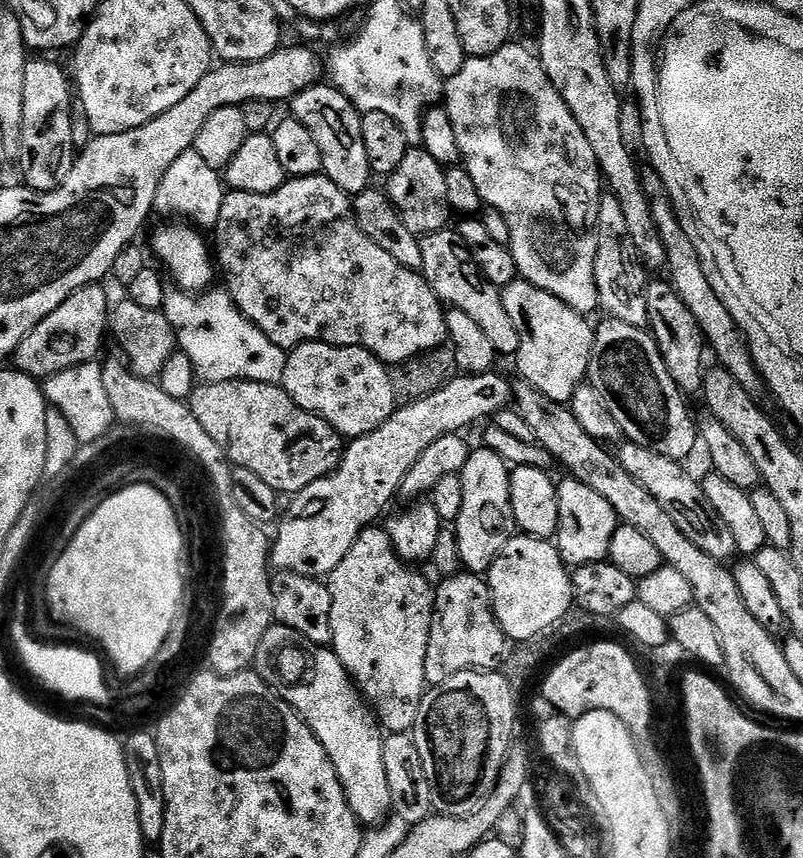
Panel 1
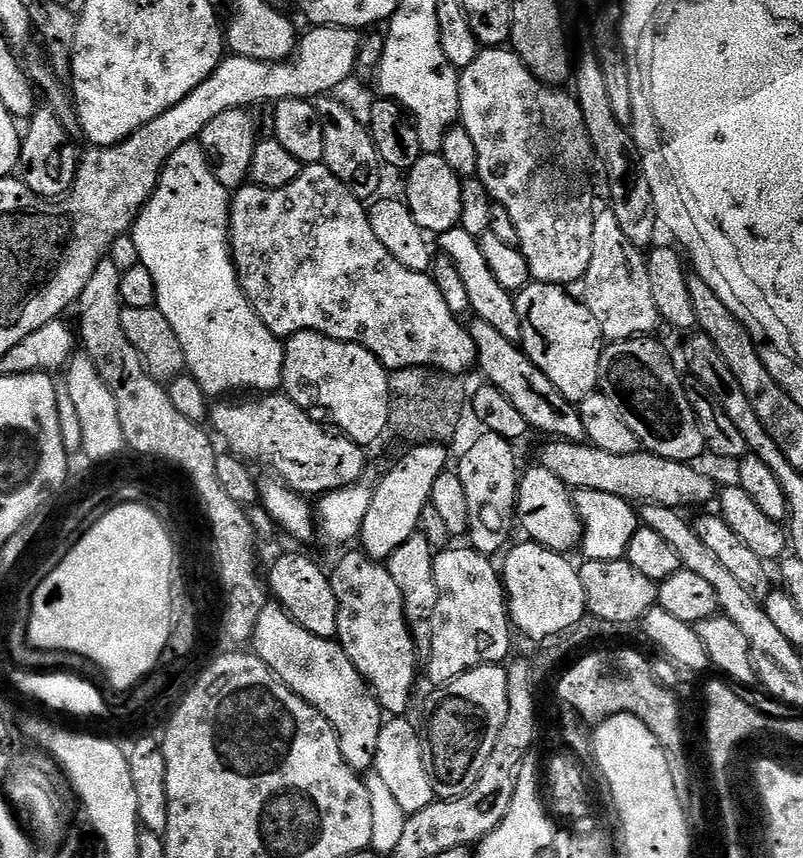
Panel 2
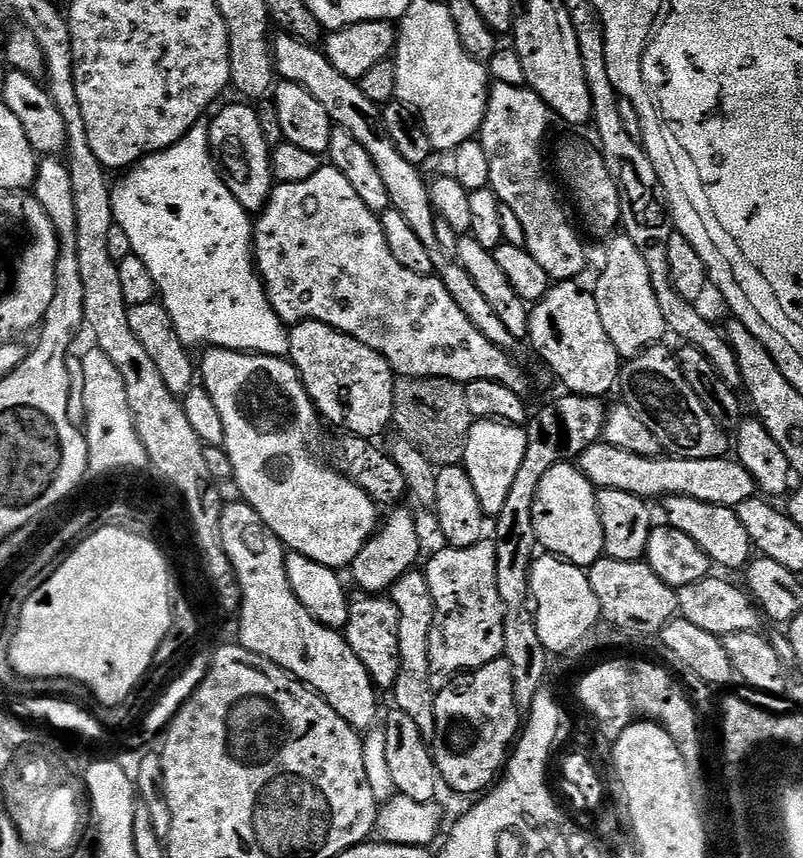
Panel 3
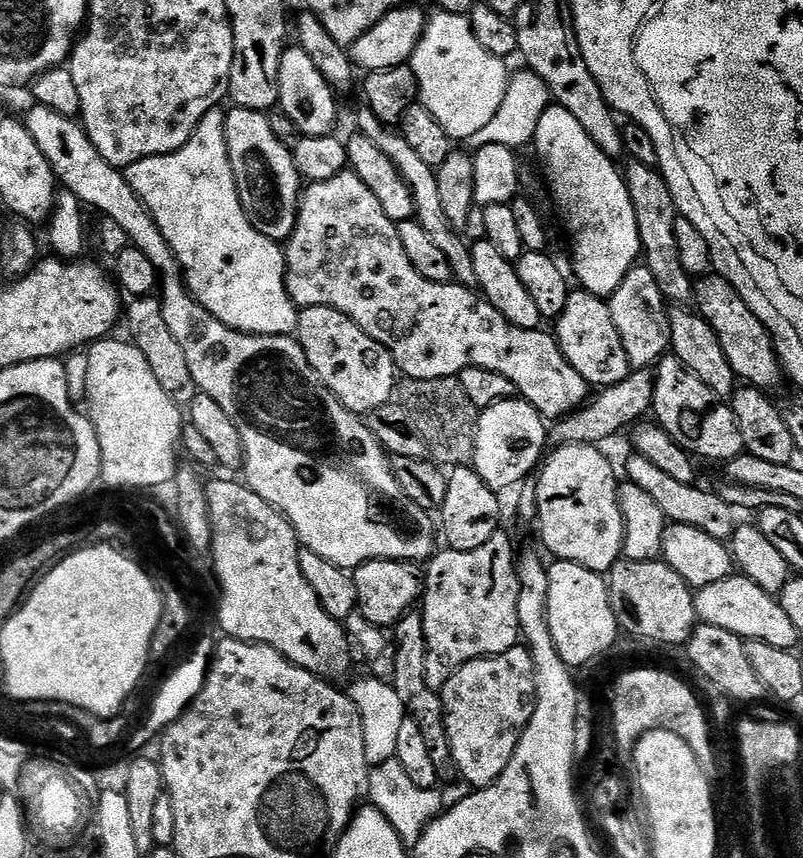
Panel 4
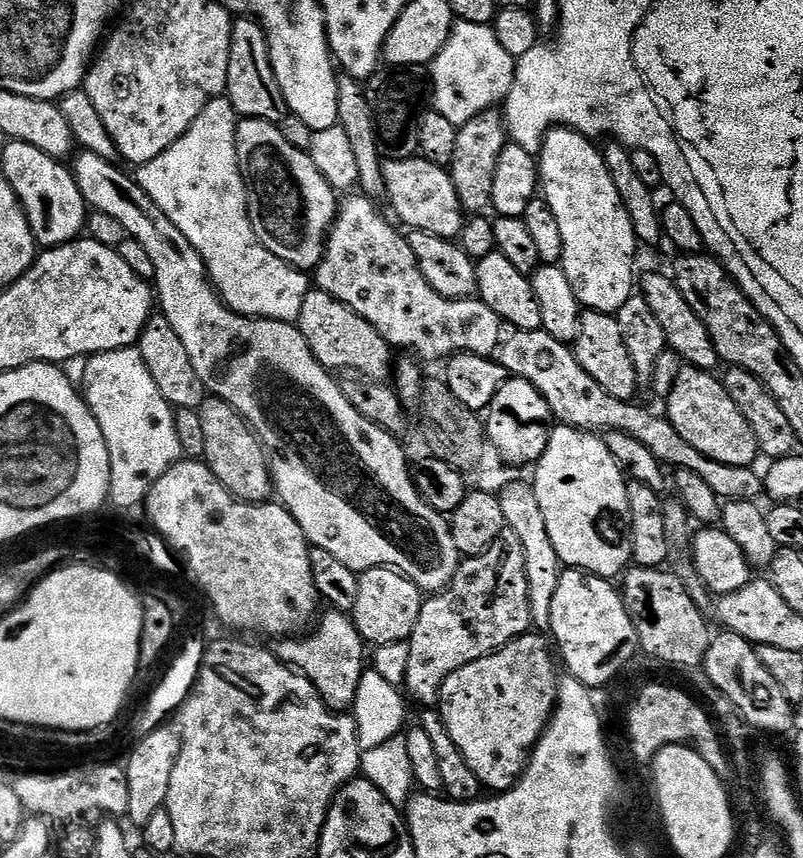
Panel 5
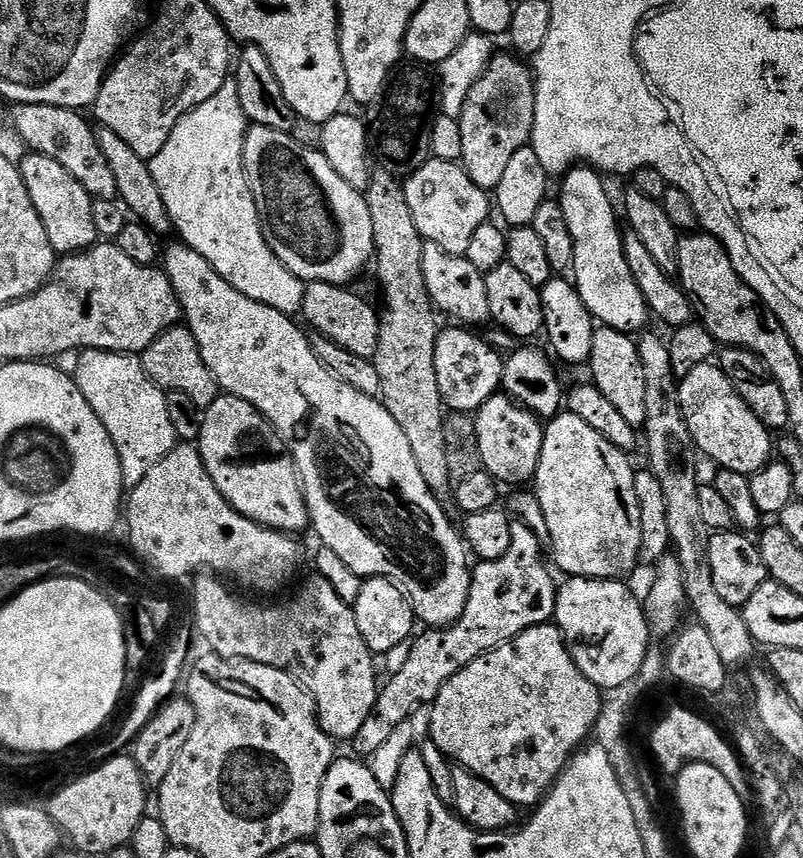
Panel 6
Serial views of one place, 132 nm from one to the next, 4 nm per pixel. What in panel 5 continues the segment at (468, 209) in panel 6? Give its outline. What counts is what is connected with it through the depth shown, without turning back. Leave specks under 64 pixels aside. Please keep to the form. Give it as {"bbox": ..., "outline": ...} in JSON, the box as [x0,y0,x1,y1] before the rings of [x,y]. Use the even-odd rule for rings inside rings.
{"bbox":[382,158,466,240],"outline":[[[419,158],[384,160],[382,165],[388,191],[387,203],[392,203],[395,219],[405,229],[429,232],[447,240],[456,240],[460,236],[466,223],[466,211],[460,205],[448,168],[439,168],[434,162]]]}

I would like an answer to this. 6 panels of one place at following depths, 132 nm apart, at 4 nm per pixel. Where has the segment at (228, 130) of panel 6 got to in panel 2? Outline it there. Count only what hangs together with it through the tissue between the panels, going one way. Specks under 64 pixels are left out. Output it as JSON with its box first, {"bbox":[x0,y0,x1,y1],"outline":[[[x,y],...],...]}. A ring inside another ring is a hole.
{"bbox":[130,143,284,398],"outline":[[[199,143],[183,144],[178,146],[178,150],[174,150],[174,154],[164,163],[164,168],[160,172],[160,180],[156,184],[155,190],[152,191],[151,198],[140,209],[140,217],[133,224],[130,235],[138,246],[139,264],[146,266],[146,270],[150,270],[150,278],[154,278],[156,283],[156,307],[162,314],[166,314],[166,322],[170,322],[174,334],[178,334],[178,342],[182,342],[185,369],[196,379],[198,386],[202,386],[202,390],[210,398],[223,397],[223,392],[232,392],[235,388],[253,388],[256,391],[253,393],[256,394],[272,394],[284,383],[284,344],[281,337],[270,334],[270,330],[266,330],[262,318],[258,318],[258,314],[250,306],[246,294],[240,289],[240,280],[236,277],[236,264],[232,261],[232,249],[228,239],[229,211],[229,189],[223,188],[218,182],[218,178],[214,178],[212,168],[208,165],[208,159],[204,157]]]}

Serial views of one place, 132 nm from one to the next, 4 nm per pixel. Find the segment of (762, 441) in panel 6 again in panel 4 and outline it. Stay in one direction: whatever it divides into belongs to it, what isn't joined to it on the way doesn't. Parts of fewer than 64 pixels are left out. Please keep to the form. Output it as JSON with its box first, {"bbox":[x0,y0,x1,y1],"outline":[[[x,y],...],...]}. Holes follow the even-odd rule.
{"bbox":[652,355,744,462],"outline":[[[665,355],[655,365],[654,375],[656,393],[652,399],[652,412],[660,423],[657,425],[671,440],[678,442],[678,446],[682,446],[689,454],[695,454],[701,461],[727,462],[744,452],[742,430],[738,430],[731,407],[721,402],[693,372],[684,369],[677,356]]]}

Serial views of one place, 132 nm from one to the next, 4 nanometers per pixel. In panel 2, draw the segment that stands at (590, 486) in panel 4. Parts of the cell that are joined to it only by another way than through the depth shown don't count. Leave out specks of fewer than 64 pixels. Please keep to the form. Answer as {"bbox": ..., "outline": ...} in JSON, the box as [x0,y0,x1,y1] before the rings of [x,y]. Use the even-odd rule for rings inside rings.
{"bbox":[516,466,584,554],"outline":[[[533,466],[528,473],[518,480],[516,493],[516,511],[518,524],[524,527],[529,541],[540,544],[561,554],[571,553],[571,548],[579,549],[584,538],[584,528],[580,525],[580,515],[576,512],[573,493],[550,470]]]}

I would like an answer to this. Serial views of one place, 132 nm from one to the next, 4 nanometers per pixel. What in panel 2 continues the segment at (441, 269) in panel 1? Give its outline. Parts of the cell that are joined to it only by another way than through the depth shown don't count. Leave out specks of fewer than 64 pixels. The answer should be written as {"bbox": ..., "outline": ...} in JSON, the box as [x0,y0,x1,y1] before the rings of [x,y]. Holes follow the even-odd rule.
{"bbox":[438,226,522,342],"outline":[[[457,226],[439,233],[438,240],[440,240],[439,251],[454,262],[462,283],[466,285],[466,294],[470,294],[470,306],[475,319],[494,326],[494,330],[498,330],[498,334],[502,334],[502,338],[519,342],[522,338],[522,322],[518,318],[515,295],[502,290],[498,278],[494,278],[494,274],[490,274],[490,266],[486,266],[486,258],[482,258],[479,239],[466,234],[464,228]]]}

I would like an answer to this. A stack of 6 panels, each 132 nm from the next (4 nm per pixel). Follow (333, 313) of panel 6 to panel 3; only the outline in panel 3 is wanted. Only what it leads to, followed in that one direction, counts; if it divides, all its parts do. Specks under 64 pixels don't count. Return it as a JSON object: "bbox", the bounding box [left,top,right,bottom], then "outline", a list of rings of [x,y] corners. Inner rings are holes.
{"bbox":[288,320,394,438],"outline":[[[317,320],[291,325],[288,356],[295,366],[317,413],[345,433],[365,438],[376,435],[392,424],[394,373],[384,356],[345,332],[334,330]]]}

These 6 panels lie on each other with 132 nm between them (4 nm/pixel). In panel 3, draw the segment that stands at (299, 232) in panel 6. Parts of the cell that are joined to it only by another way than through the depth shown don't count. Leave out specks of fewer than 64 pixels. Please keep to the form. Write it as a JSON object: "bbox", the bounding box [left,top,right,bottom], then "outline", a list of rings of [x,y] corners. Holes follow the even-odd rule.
{"bbox":[208,104,274,214],"outline":[[[232,104],[210,120],[208,151],[212,153],[213,161],[220,169],[220,177],[224,179],[224,185],[230,190],[230,194],[238,198],[245,212],[259,214],[274,187],[272,153],[262,134],[262,126],[258,126],[255,107],[244,104]]]}

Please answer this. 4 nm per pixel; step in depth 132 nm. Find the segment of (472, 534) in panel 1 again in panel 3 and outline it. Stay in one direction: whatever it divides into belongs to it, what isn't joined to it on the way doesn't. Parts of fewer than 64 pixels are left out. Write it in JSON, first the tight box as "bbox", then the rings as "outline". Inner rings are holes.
{"bbox":[462,420,526,518],"outline":[[[476,420],[468,431],[462,467],[470,474],[470,483],[485,517],[495,518],[510,494],[510,485],[526,456],[526,431],[519,424],[506,424],[502,420]]]}

